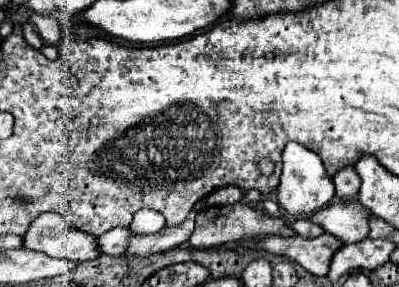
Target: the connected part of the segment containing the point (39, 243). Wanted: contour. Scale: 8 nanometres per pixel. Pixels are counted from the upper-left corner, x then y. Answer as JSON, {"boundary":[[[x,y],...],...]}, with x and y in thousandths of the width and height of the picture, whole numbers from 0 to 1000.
{"boundary":[[[110,742],[80,770],[60,819],[60,861],[115,882],[120,895],[216,909],[241,902],[241,826],[170,784],[145,742]]]}

